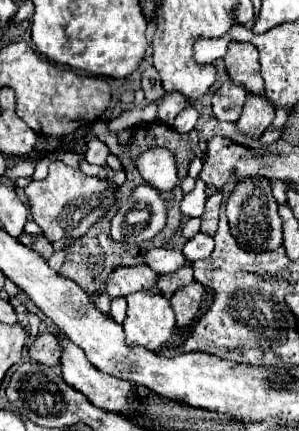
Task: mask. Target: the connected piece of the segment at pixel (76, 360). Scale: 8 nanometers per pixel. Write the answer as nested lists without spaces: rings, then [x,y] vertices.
[[[58,336],[58,344],[60,344],[60,348],[62,348],[60,364],[62,364],[62,378],[64,378],[64,382],[68,382],[72,388],[80,390],[94,406],[100,406],[100,408],[106,410],[106,412],[124,412],[124,414],[140,412],[140,404],[138,404],[138,400],[136,400],[132,382],[124,382],[124,380],[120,380],[120,378],[112,378],[112,376],[96,370],[96,368],[88,362],[88,358],[84,358],[84,350],[80,350],[76,344],[68,342],[68,338]]]

